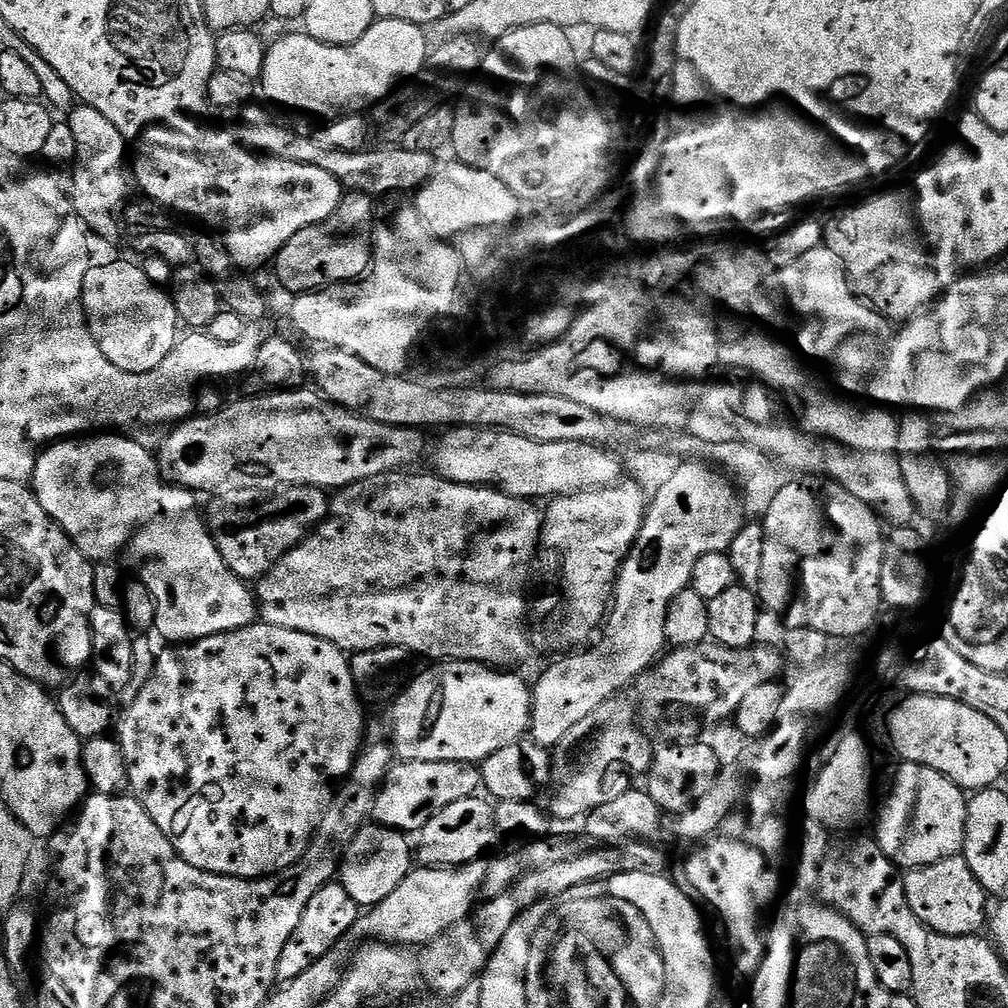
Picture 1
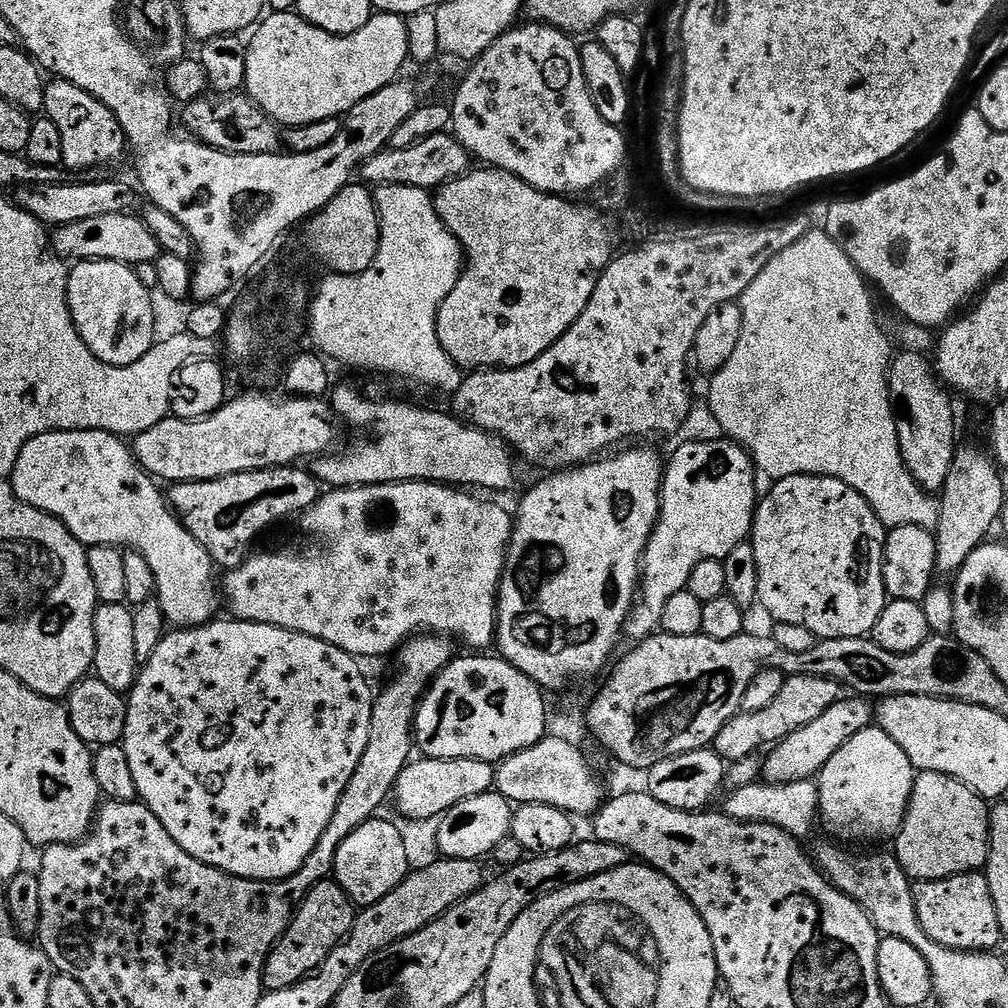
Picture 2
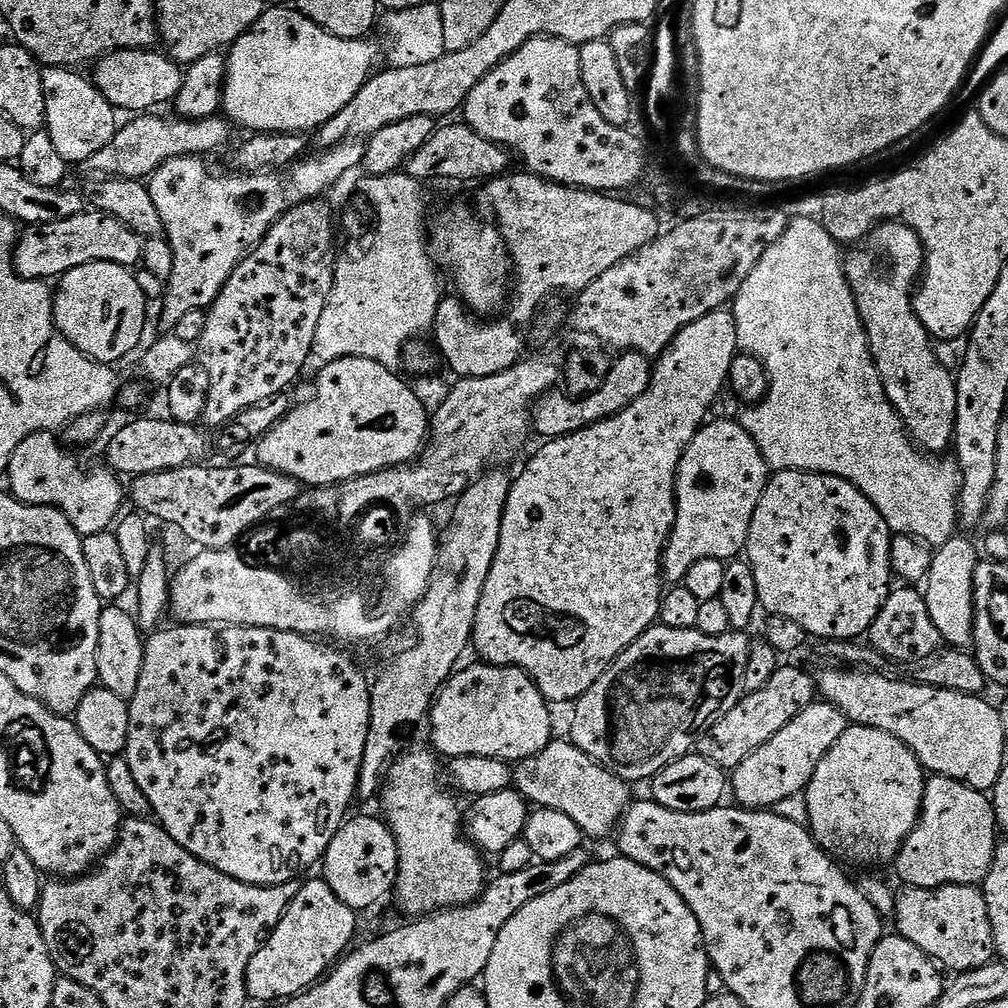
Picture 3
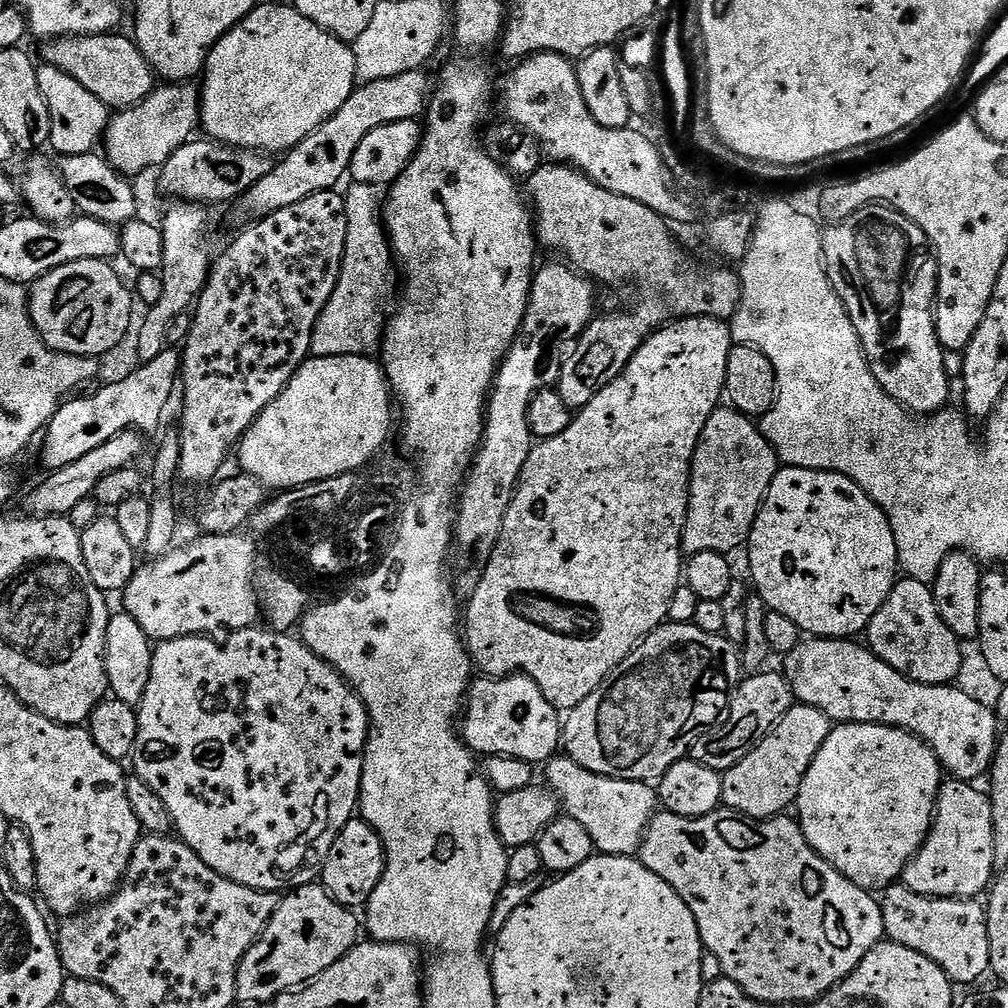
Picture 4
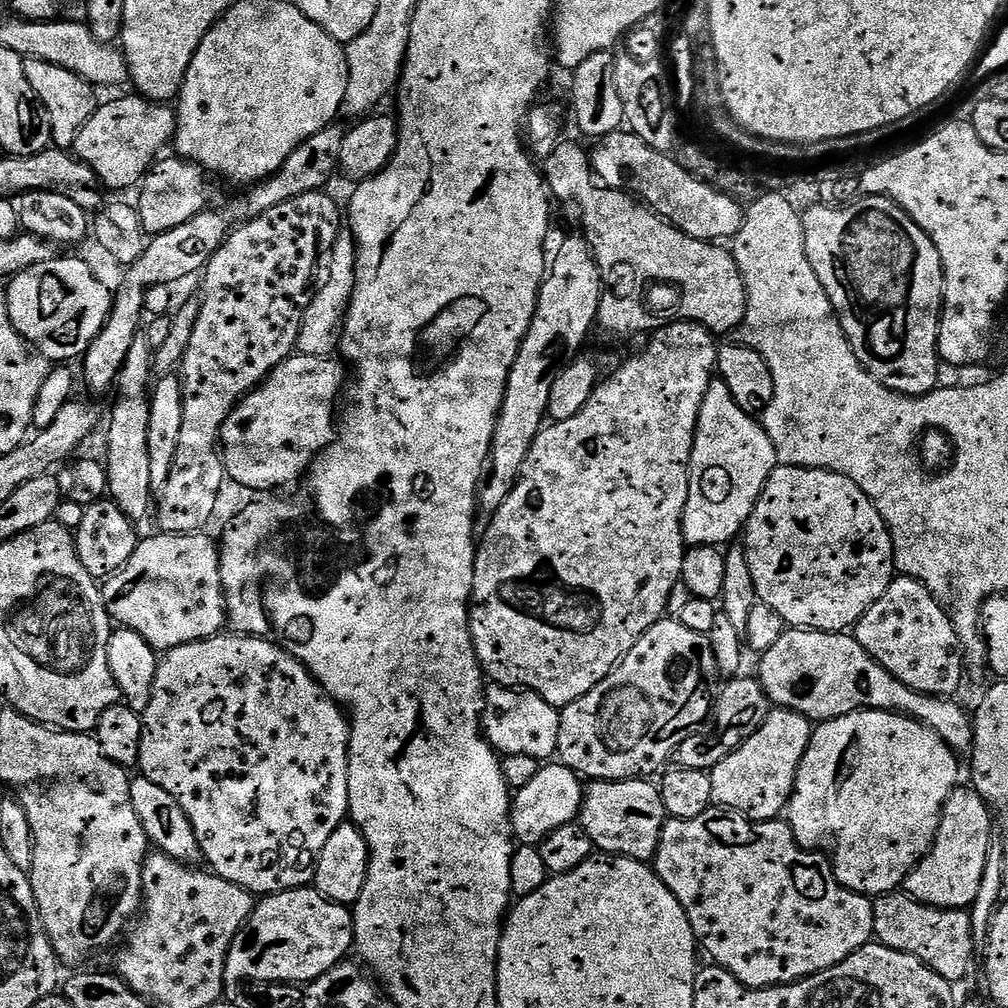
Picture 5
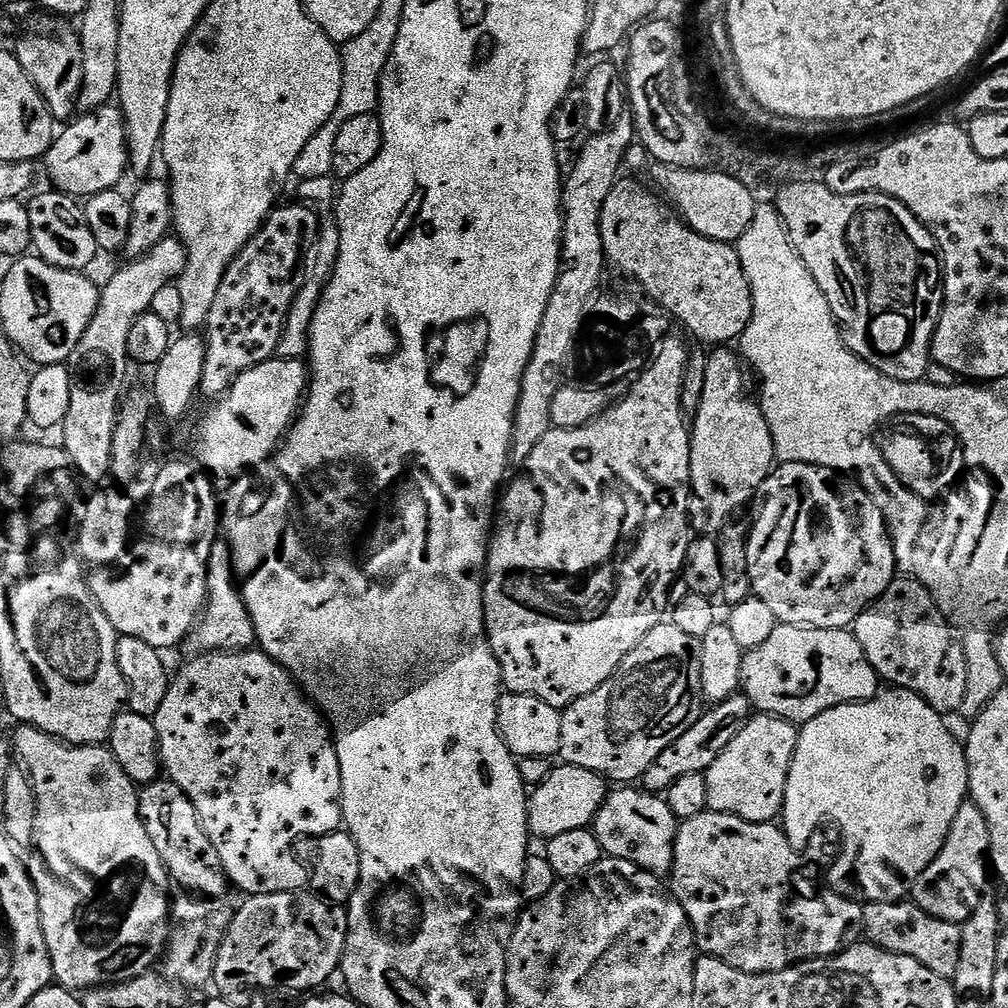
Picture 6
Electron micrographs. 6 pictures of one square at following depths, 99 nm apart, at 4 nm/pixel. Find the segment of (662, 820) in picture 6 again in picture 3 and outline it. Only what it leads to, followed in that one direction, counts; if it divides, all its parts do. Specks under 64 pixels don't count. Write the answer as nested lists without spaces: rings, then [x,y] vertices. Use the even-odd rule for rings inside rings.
[[[554,738],[546,750],[519,761],[514,772],[514,788],[529,805],[567,814],[571,820],[578,822],[585,837],[592,839],[593,836],[596,840],[603,836],[611,837],[619,829],[624,811],[634,800],[634,795],[628,789],[631,788],[629,781],[594,763],[568,738]]]

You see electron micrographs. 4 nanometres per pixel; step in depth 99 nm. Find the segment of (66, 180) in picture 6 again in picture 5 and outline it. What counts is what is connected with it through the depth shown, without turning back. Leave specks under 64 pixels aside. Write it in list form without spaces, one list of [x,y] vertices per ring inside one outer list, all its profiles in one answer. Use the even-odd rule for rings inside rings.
[[[139,94],[124,96],[121,100],[108,100],[99,105],[96,113],[82,126],[78,138],[72,143],[71,151],[103,182],[105,189],[120,192],[123,188],[135,189],[157,163],[160,151],[173,143],[176,134],[176,109],[168,104],[154,104]]]

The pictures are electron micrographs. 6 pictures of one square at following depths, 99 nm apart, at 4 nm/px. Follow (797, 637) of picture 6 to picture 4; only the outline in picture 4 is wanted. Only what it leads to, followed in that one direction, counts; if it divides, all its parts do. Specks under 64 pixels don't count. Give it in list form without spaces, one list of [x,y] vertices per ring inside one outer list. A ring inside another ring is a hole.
[[[808,638],[805,639],[798,646],[794,646],[794,650],[787,653],[783,657],[784,665],[782,671],[788,684],[792,688],[793,697],[801,704],[809,704],[818,710],[822,710],[822,714],[826,714],[834,722],[842,724],[881,724],[882,726],[890,726],[891,728],[901,728],[907,732],[913,732],[919,740],[925,740],[928,745],[934,750],[934,754],[940,759],[940,767],[949,777],[957,780],[966,780],[969,782],[979,781],[979,776],[982,777],[992,767],[992,759],[995,757],[998,731],[996,732],[996,724],[998,725],[998,716],[991,707],[988,708],[980,700],[975,700],[968,692],[963,692],[957,686],[949,686],[946,684],[919,684],[910,678],[906,678],[902,674],[898,674],[898,670],[894,670],[894,666],[886,666],[886,662],[882,662],[882,658],[875,656],[871,648],[865,646],[863,643],[857,642],[852,638],[845,638],[842,640],[833,640],[831,638]]]

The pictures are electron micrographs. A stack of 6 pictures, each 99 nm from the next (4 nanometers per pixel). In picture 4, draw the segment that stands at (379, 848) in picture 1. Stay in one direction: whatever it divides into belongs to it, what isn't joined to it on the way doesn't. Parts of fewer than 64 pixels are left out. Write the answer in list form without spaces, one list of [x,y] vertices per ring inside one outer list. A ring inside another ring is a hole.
[[[354,818],[342,826],[338,838],[334,838],[334,846],[330,846],[330,854],[326,854],[322,886],[344,908],[360,910],[367,905],[370,894],[374,894],[374,886],[384,873],[384,847],[382,838],[378,838],[375,830],[363,818]]]

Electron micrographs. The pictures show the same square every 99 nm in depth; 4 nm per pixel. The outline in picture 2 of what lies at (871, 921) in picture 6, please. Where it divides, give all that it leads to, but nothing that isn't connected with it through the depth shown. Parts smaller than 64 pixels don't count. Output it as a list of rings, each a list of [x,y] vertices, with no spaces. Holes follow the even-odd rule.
[[[983,871],[913,883],[912,897],[920,929],[934,944],[955,952],[981,954],[991,953],[999,946],[1002,933],[998,926],[998,910],[994,910],[994,898],[990,898],[988,878]]]

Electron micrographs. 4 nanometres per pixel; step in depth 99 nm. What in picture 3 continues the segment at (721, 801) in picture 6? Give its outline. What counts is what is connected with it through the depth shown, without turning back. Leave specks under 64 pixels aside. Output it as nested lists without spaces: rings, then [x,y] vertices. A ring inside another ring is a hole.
[[[813,702],[798,714],[766,746],[758,746],[750,758],[746,758],[738,767],[730,772],[730,792],[736,795],[735,803],[749,810],[776,810],[779,804],[787,802],[791,796],[799,797],[814,778],[814,770],[818,770],[818,762],[842,738],[842,734],[850,726],[848,717],[835,706],[827,702]]]

